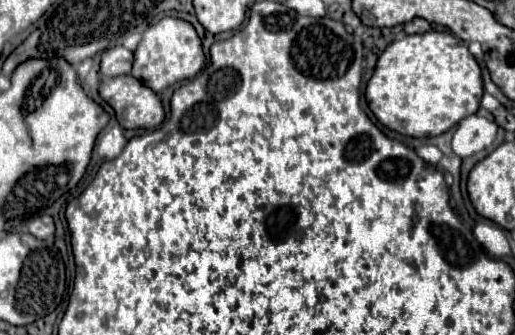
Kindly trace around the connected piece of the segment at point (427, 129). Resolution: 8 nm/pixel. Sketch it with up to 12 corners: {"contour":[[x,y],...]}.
{"contour":[[452,33],[390,43],[370,111],[436,137],[478,111],[480,67]]}

